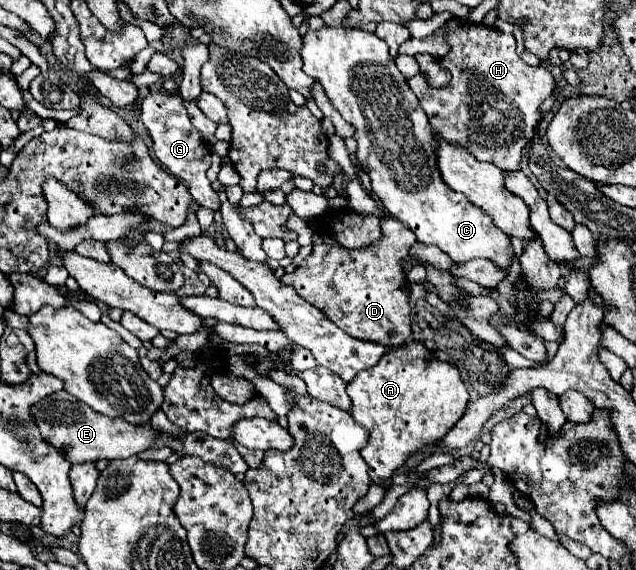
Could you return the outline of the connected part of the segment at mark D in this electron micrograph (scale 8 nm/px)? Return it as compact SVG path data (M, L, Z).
M391 216L381 220L381 226L383 240L375 248L347 250L319 244L295 272L285 274L281 280L323 310L349 336L399 348L411 336L409 282L399 262L409 254L409 246L415 244L415 234L401 222L391 220Z

